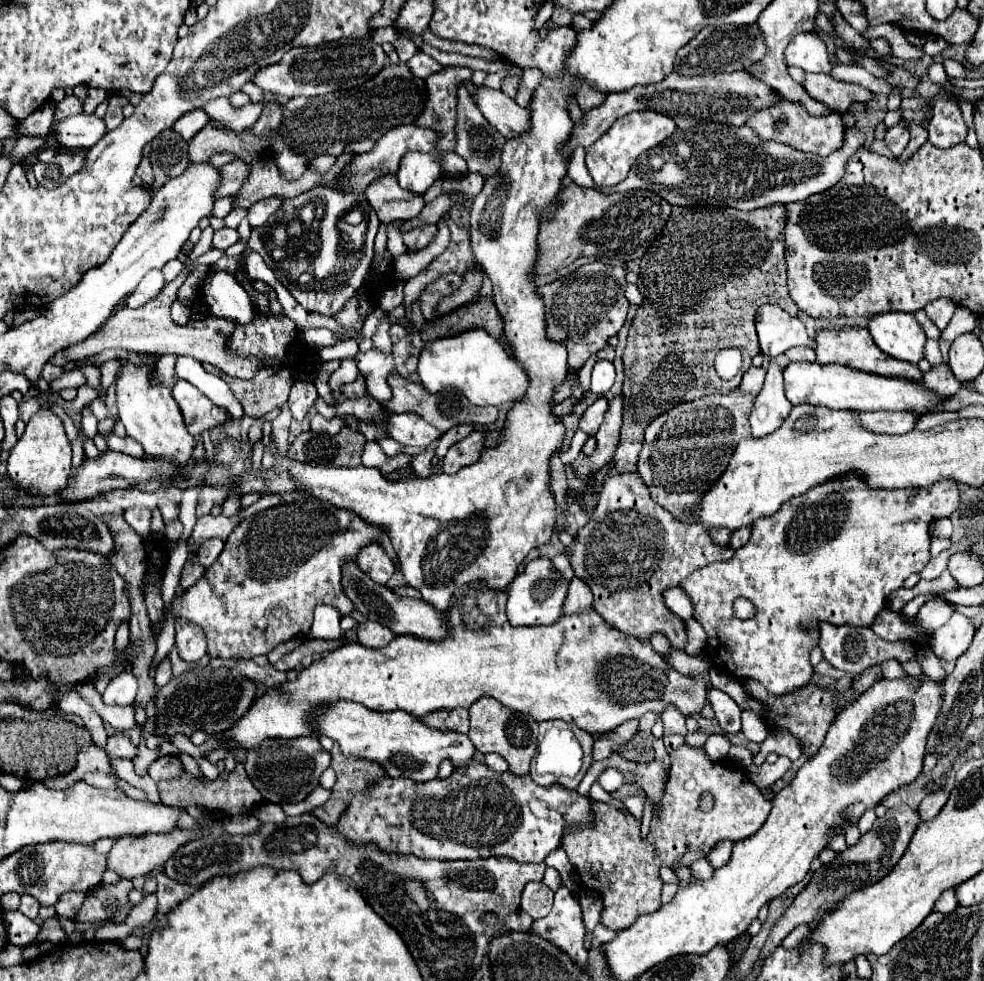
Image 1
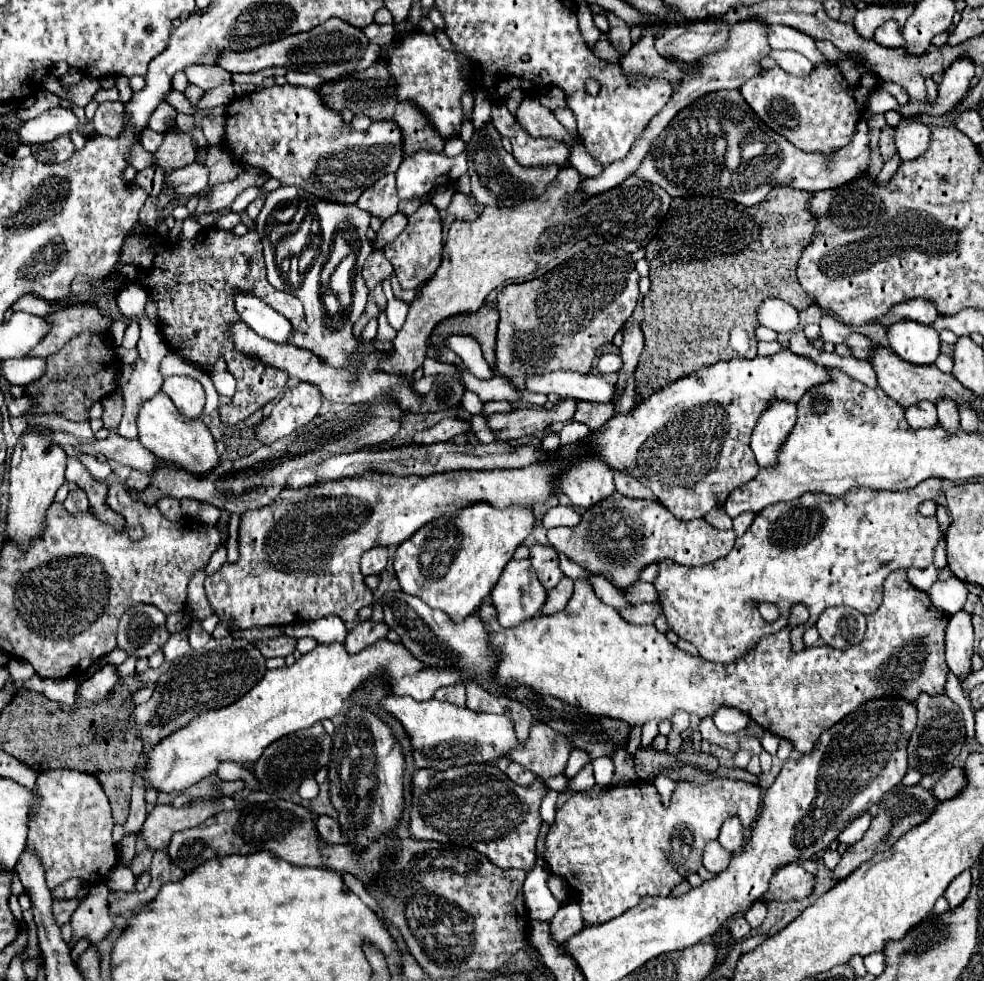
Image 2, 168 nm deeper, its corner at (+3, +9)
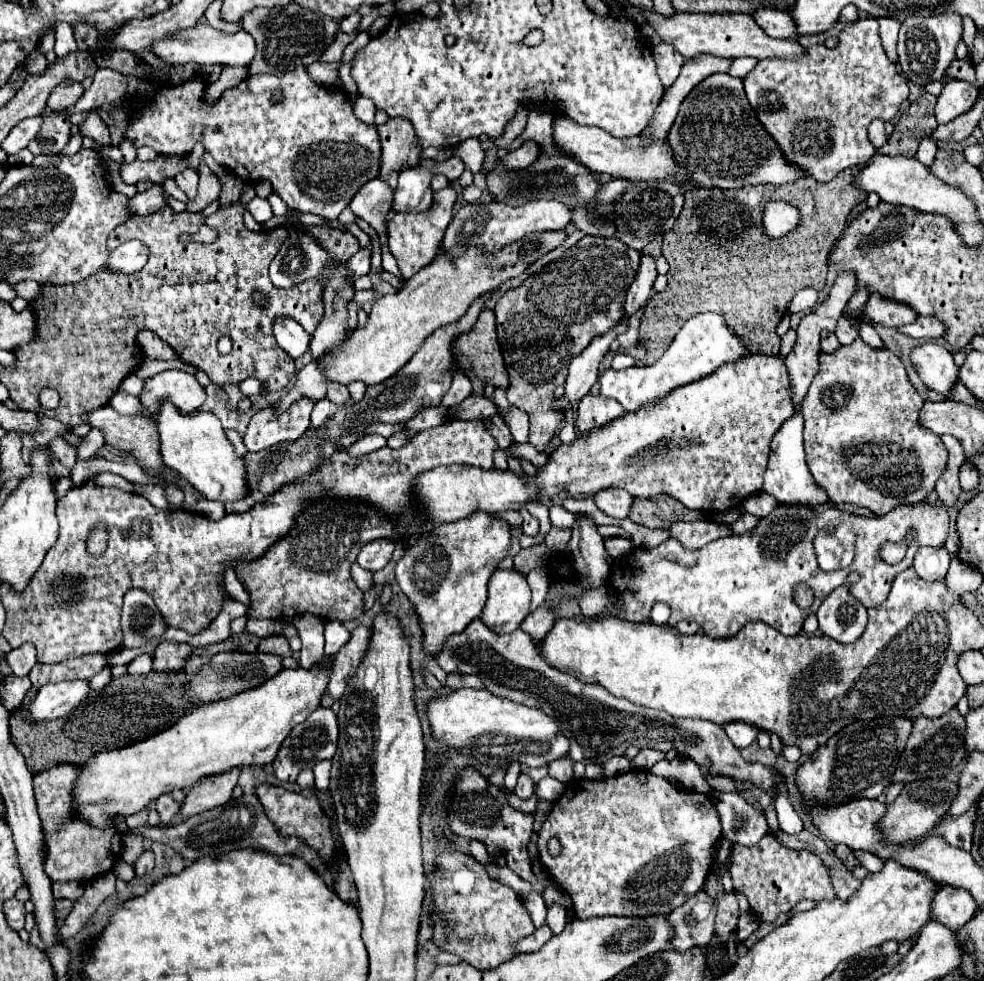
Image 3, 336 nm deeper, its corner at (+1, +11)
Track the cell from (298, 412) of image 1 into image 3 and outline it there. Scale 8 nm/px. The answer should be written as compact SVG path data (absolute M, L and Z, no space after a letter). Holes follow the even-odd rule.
M303 396L303 398L295 400L281 414L277 412L275 406L257 410L251 416L247 434L243 436L247 450L257 452L257 450L275 446L279 442L297 440L311 424L313 406L315 406L315 400L309 400L307 396Z

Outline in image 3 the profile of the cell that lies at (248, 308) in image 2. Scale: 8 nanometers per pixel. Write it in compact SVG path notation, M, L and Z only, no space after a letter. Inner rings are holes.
M275 318L273 320L273 336L277 344L293 358L299 358L309 348L311 336L305 332L305 328L295 322L293 318Z

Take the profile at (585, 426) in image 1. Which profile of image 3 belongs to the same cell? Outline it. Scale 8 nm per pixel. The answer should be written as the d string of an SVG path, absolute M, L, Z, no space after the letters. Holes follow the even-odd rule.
M587 394L577 406L577 428L579 432L587 432L611 422L621 414L625 414L625 410L617 400Z

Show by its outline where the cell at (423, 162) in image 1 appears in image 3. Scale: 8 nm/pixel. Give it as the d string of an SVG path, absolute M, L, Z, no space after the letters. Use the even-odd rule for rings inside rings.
M453 156L443 162L421 160L417 166L405 168L399 174L399 184L395 188L395 206L397 212L421 212L431 206L433 190L431 178L437 174L447 176L449 180L459 178L463 174L463 160Z

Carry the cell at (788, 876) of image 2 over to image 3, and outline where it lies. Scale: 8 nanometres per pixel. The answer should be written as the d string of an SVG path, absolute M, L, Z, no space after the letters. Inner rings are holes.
M771 834L763 836L753 846L733 846L731 858L731 878L733 886L741 890L751 908L761 916L765 922L773 922L779 914L789 912L801 900L831 900L835 892L831 888L831 880L823 862L807 852L807 850L789 850L779 844Z

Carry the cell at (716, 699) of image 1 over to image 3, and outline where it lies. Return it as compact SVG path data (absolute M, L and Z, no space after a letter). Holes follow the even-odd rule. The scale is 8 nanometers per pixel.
M727 722L723 730L737 748L747 748L757 738L757 728L751 728L751 724L747 722Z

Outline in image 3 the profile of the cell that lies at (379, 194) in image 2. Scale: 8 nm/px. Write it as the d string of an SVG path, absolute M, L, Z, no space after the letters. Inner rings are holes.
M375 178L375 180L371 180L371 184L363 186L355 194L355 200L351 200L351 204L349 204L353 214L357 214L361 220L365 220L371 228L377 230L382 252L382 268L404 282L397 261L388 249L385 218L391 212L391 206L393 206L393 188L385 180L379 180L379 178Z

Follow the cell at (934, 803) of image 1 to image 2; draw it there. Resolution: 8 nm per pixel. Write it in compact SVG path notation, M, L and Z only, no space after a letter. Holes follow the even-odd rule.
M951 768L945 772L945 776L935 784L933 792L935 796L943 802L947 798L955 798L965 786L965 770L961 768Z

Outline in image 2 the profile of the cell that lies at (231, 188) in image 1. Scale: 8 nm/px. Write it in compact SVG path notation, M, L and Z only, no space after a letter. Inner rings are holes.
M193 162L181 170L165 172L165 182L177 182L177 194L181 196L203 192L207 188L207 178L209 178L209 172L199 162Z

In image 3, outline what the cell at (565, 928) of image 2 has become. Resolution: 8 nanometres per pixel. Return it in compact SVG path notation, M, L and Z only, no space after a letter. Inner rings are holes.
M545 924L541 928L537 928L531 936L527 936L527 940L519 942L519 952L537 952L545 942L549 942L553 938L551 928Z

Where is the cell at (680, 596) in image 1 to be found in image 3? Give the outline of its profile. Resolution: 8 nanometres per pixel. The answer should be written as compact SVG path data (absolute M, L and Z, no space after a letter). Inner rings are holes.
M607 538L605 548L607 548L611 558L621 560L621 558L625 558L627 554L631 554L635 550L635 544L631 540L627 540L627 538Z

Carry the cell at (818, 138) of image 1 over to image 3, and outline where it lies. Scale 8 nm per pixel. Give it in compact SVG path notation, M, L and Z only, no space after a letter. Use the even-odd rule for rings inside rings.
M873 16L857 18L839 32L837 48L817 44L807 50L803 60L761 60L753 72L743 78L745 94L755 108L759 120L775 136L787 158L801 168L807 168L819 182L829 182L841 170L863 164L875 152L867 138L867 126L873 118L891 120L899 106L909 96L909 86L899 74L895 62L891 62L881 46L877 20Z

